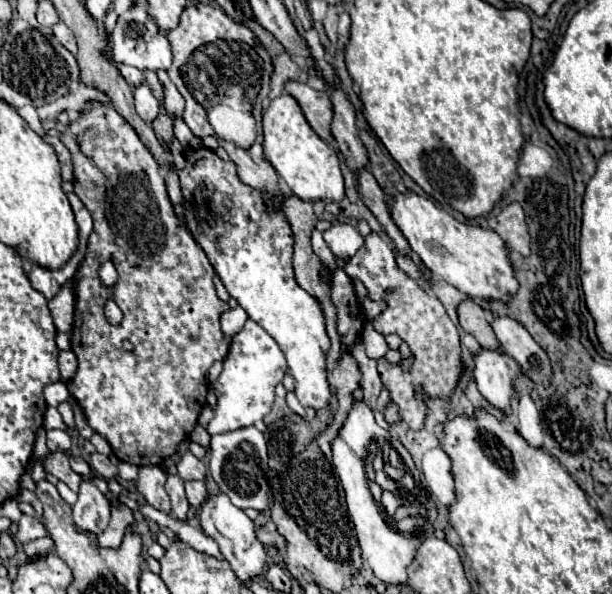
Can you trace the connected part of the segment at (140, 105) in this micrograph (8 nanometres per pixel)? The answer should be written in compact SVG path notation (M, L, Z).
M147 85L135 87L135 107L137 107L139 117L147 125L151 125L159 115L159 101L153 97L153 93L151 93L151 89Z

